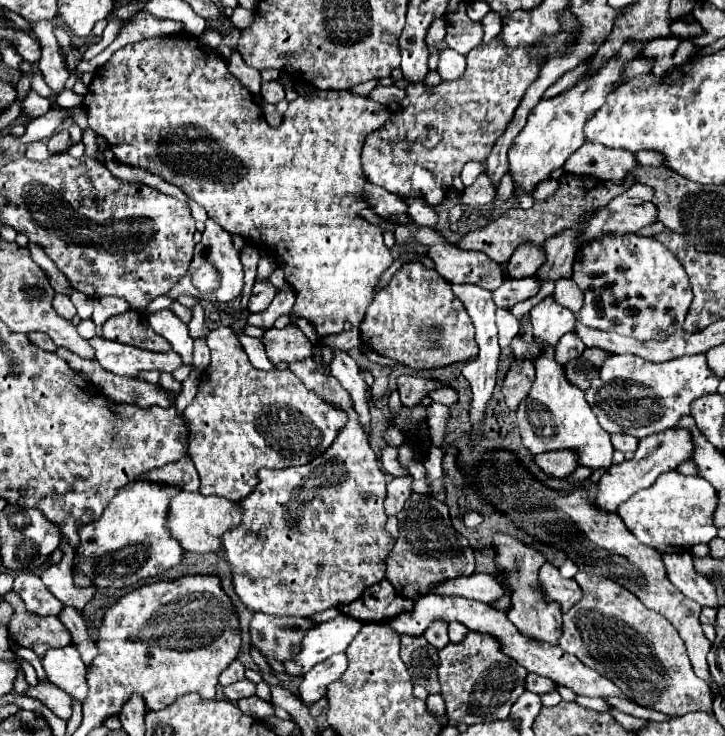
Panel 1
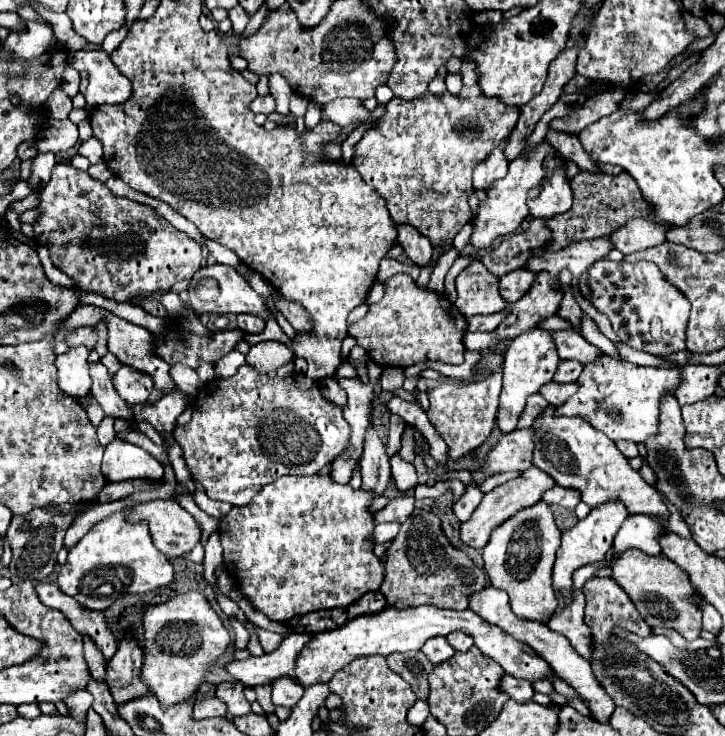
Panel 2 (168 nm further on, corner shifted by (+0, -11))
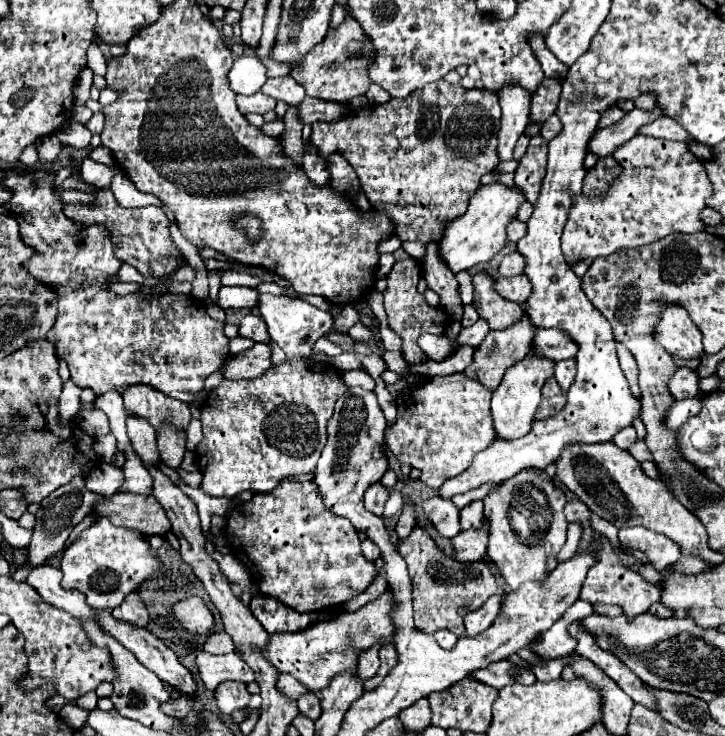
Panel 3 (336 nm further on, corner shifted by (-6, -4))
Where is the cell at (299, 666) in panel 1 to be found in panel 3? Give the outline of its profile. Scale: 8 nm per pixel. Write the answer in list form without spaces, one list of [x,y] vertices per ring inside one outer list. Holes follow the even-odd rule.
[[[200,652],[196,658],[196,666],[208,690],[214,690],[218,684],[226,680],[238,680],[238,682],[254,680],[252,668],[244,660],[240,660],[236,652],[230,652],[226,656],[214,656],[208,652]]]

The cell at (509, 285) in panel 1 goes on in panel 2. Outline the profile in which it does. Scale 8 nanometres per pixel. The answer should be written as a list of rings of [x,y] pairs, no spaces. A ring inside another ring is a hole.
[[[502,311],[498,315],[474,315],[474,317],[466,319],[468,331],[484,331],[484,333],[494,331],[504,317],[506,317],[506,311]]]

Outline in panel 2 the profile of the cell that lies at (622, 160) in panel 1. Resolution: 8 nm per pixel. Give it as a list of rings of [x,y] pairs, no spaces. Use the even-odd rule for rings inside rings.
[[[548,129],[548,133],[546,133],[546,143],[548,143],[558,155],[562,155],[566,161],[574,161],[582,171],[598,171],[596,161],[590,159],[590,155],[586,155],[586,151],[584,151],[584,147],[580,145],[580,139],[578,139],[576,135]]]

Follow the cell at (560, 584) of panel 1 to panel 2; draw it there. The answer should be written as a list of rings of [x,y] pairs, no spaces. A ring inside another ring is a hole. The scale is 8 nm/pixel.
[[[576,589],[574,603],[570,603],[570,605],[564,605],[564,597],[560,597],[558,593],[556,593],[556,597],[558,597],[558,607],[548,622],[548,627],[555,632],[562,633],[562,635],[570,641],[570,645],[572,645],[584,659],[592,661],[592,633],[590,633],[588,625],[584,623],[584,593],[582,593],[580,589]]]

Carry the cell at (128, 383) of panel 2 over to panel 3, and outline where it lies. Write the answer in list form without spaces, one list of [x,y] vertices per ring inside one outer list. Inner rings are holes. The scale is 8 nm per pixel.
[[[132,384],[132,388],[128,388],[128,392],[122,394],[122,398],[124,398],[124,408],[130,414],[148,418],[154,428],[160,428],[160,424],[166,418],[170,418],[170,424],[174,428],[186,430],[192,418],[188,404],[176,402],[170,396],[164,396],[162,392],[148,388],[148,384]]]

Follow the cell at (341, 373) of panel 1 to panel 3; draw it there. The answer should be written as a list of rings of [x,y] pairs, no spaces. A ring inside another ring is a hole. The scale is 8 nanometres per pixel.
[[[382,482],[370,484],[368,486],[368,492],[364,492],[364,506],[370,512],[374,512],[376,516],[382,516],[386,500],[388,500],[388,488]]]

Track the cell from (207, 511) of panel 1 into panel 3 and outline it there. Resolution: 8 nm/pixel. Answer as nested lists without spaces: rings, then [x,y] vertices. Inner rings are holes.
[[[116,494],[96,504],[94,512],[106,516],[116,526],[138,530],[148,536],[166,536],[166,532],[172,530],[168,514],[154,496]]]

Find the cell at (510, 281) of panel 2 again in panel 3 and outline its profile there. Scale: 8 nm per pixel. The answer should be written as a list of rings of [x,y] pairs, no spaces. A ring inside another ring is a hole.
[[[522,274],[522,276],[514,276],[514,278],[498,278],[496,280],[496,292],[500,292],[500,296],[524,304],[524,300],[528,300],[532,290],[530,280]]]

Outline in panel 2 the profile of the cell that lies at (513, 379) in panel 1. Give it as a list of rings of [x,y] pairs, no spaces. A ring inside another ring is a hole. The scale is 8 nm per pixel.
[[[536,393],[534,397],[530,397],[528,403],[526,403],[526,411],[524,411],[522,419],[518,421],[518,429],[528,429],[528,427],[532,427],[534,421],[536,421],[536,417],[542,415],[542,411],[544,411],[546,407],[548,407],[548,403],[546,403],[546,399],[542,399],[540,393]]]

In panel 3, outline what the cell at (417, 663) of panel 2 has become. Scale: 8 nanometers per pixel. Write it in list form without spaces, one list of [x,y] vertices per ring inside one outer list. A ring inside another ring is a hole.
[[[394,644],[382,646],[382,648],[380,648],[380,668],[378,668],[378,674],[376,674],[374,678],[370,678],[368,682],[364,682],[364,688],[366,688],[366,690],[378,688],[378,684],[386,678],[386,674],[396,666],[396,660],[398,660],[398,652],[396,652]]]

